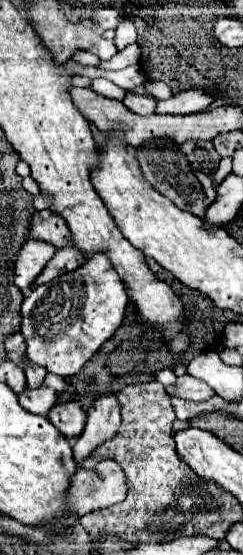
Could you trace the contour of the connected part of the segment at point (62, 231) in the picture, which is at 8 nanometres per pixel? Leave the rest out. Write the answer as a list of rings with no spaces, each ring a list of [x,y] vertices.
[[[40,210],[30,220],[30,238],[38,238],[44,242],[50,242],[54,246],[70,246],[70,228],[66,220],[52,210]]]

